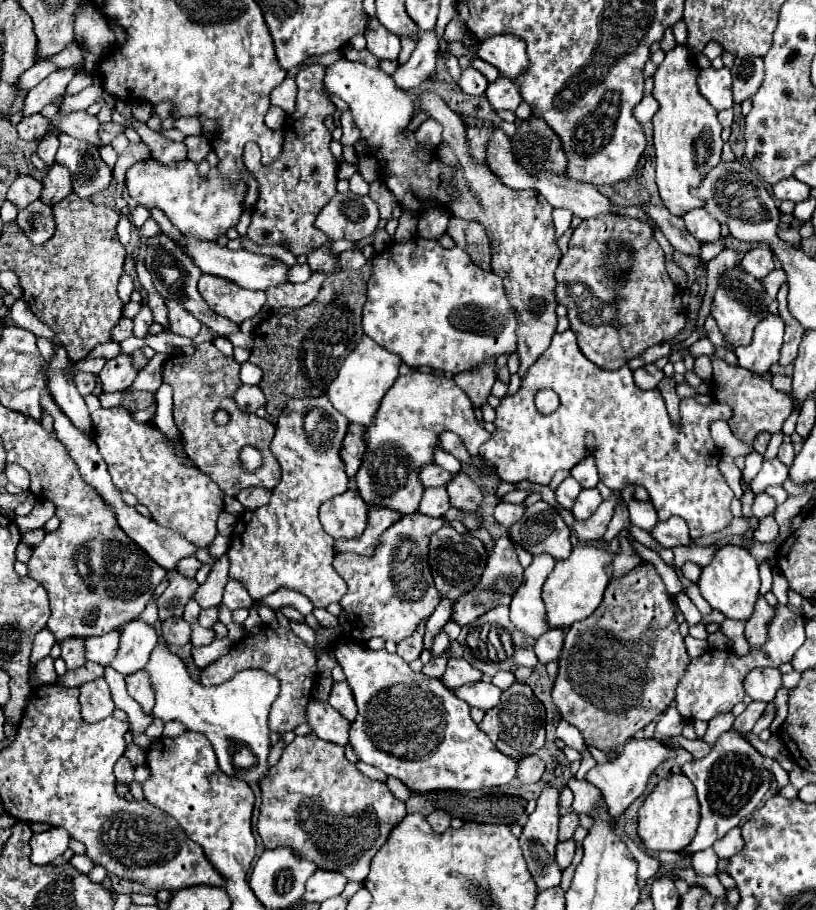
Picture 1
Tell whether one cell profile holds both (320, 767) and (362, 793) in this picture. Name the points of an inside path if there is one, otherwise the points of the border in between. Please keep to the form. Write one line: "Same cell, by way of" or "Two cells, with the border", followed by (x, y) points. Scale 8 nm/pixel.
Same cell, by way of (323, 783), (356, 793)

